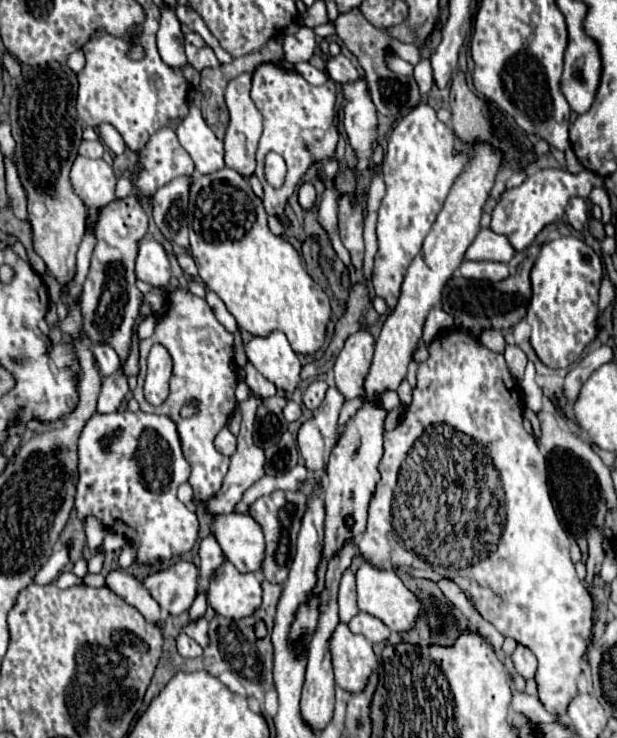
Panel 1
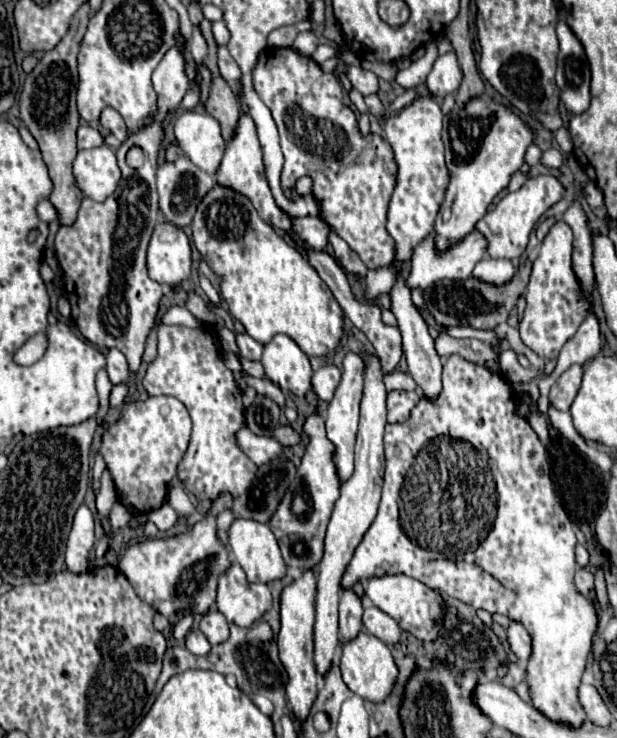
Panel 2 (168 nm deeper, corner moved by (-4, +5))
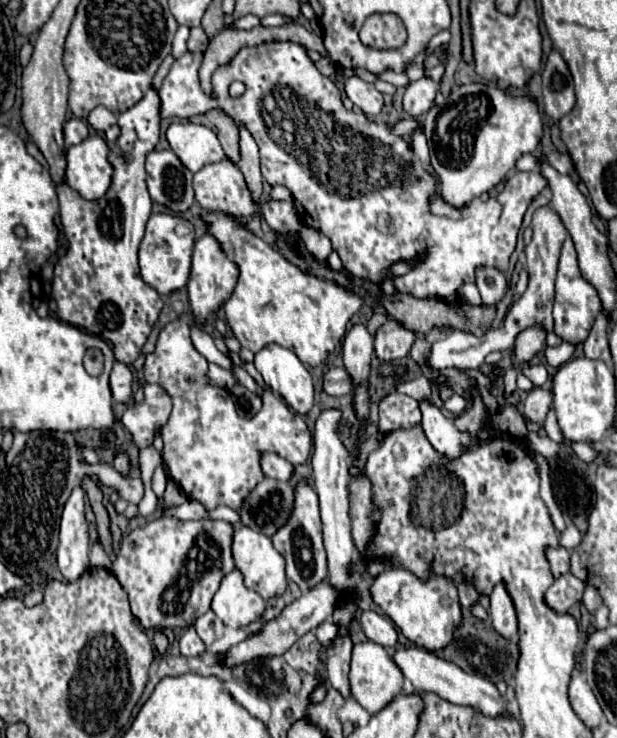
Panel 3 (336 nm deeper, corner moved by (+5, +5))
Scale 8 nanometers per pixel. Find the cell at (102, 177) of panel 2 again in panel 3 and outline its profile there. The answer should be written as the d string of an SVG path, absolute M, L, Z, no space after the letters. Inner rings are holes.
M89 136L83 140L83 144L67 148L67 184L77 190L85 200L97 200L101 198L109 186L111 186L111 164L107 162L109 148L101 136Z

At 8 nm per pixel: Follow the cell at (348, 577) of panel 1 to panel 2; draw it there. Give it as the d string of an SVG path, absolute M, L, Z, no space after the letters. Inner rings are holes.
M344 590L340 594L338 616L340 616L340 642L346 644L348 640L354 640L362 630L362 600L352 590Z

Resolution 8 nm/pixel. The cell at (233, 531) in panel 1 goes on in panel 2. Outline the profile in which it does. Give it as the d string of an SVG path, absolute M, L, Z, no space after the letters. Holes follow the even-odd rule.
M236 518L228 530L228 538L230 538L230 550L234 554L234 560L244 568L248 580L252 582L264 582L270 584L274 580L284 578L286 574L286 564L282 560L278 542L272 534L272 530L268 528L268 524L256 522L256 520L244 520L244 518Z

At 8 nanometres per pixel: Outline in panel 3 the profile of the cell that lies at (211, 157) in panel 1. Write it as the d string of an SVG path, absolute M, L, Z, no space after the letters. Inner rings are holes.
M189 120L171 122L167 128L167 140L177 158L191 172L197 172L207 164L219 162L225 156L215 132Z

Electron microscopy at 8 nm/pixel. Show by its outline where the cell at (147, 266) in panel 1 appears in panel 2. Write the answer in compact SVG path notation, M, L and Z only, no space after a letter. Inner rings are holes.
M170 222L156 224L148 246L148 274L158 284L178 286L188 280L192 248L186 232Z

